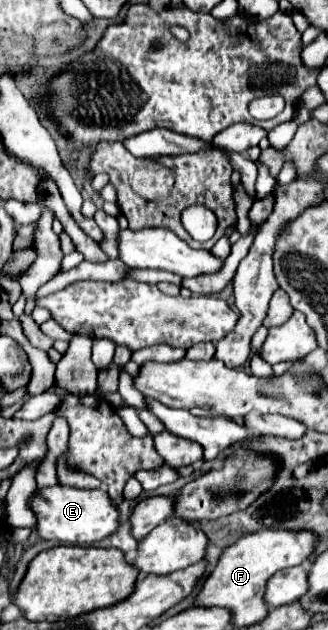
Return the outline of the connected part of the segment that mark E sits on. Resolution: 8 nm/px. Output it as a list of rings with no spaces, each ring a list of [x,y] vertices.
[[[47,487],[31,499],[31,507],[39,517],[41,539],[55,539],[69,545],[93,545],[111,537],[119,529],[119,509],[103,489],[73,489],[73,487]]]

